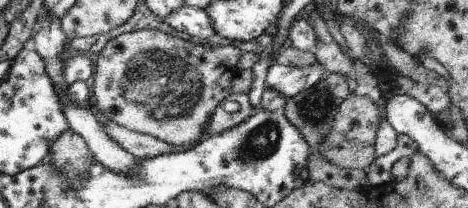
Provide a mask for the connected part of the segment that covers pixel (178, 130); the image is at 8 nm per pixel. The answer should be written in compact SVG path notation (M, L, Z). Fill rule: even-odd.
M133 30L110 39L93 59L94 107L107 120L131 131L149 134L173 147L194 146L203 136L211 112L222 99L231 93L231 80L238 73L235 63L241 51L233 45L211 47L208 44L195 45L175 35L159 30Z

